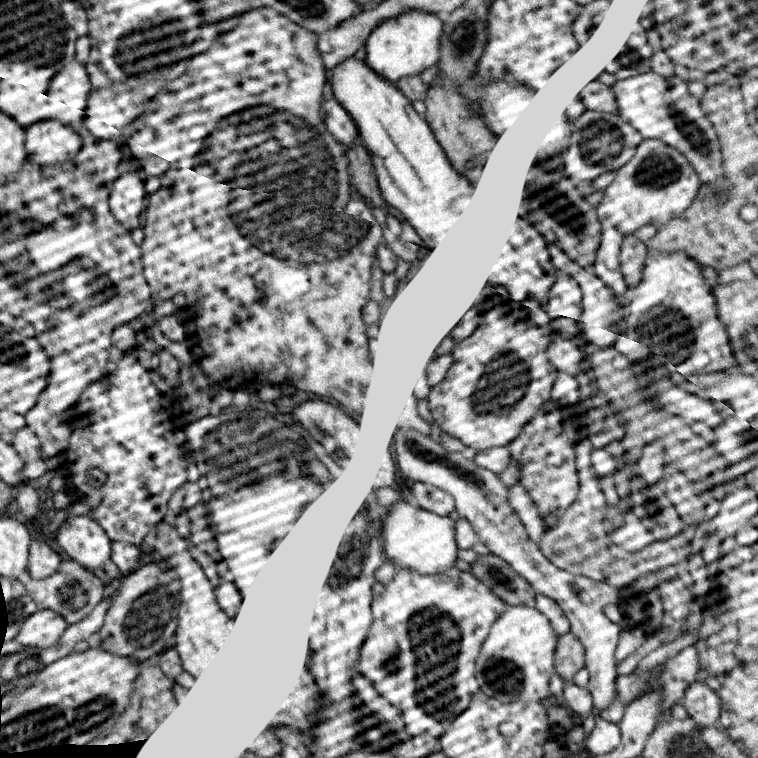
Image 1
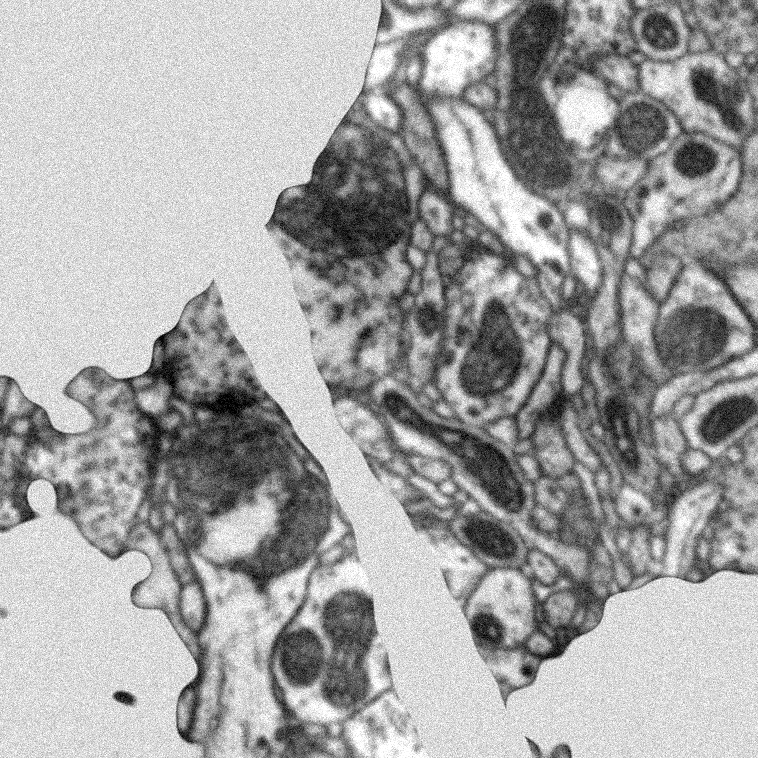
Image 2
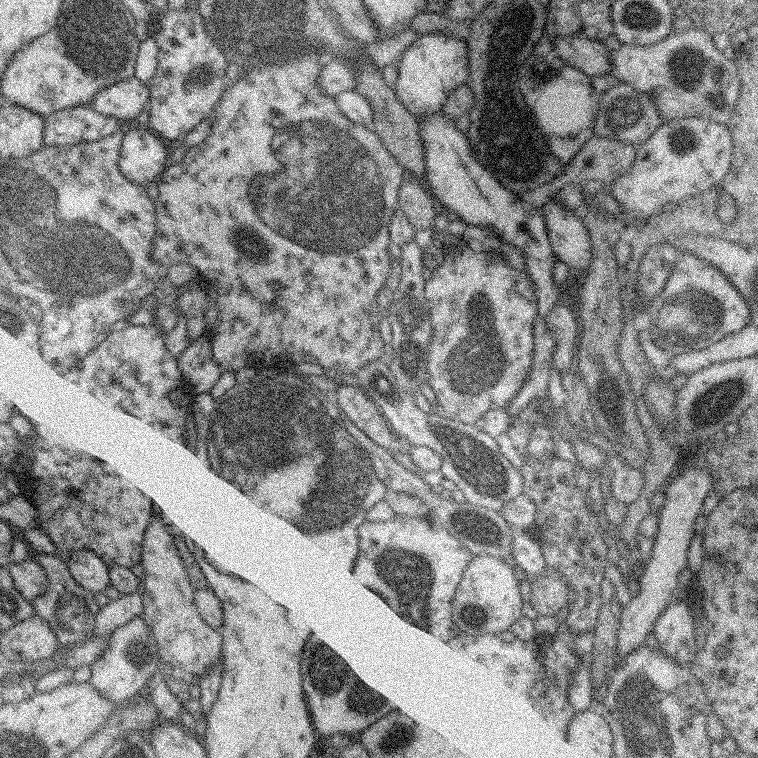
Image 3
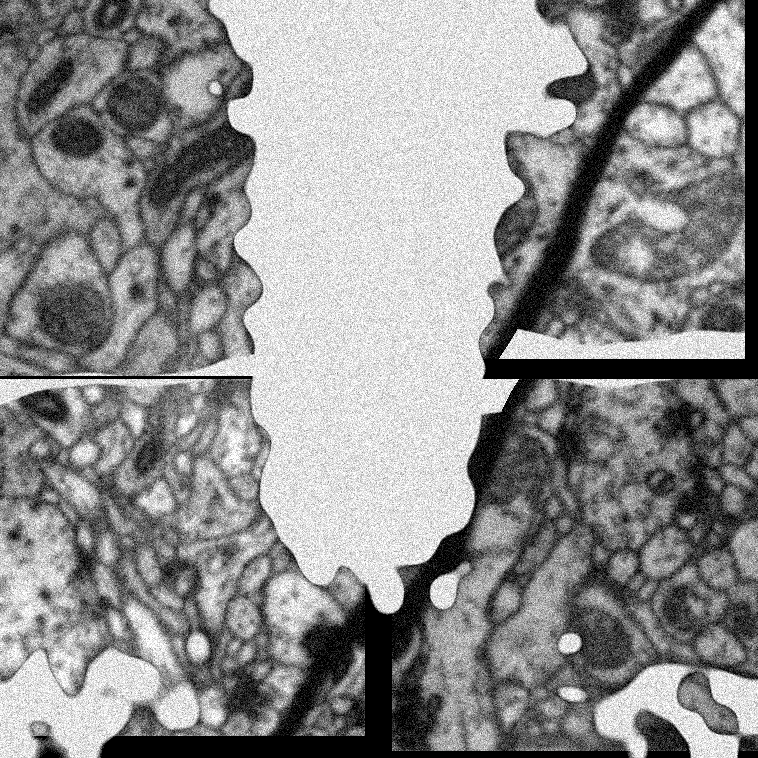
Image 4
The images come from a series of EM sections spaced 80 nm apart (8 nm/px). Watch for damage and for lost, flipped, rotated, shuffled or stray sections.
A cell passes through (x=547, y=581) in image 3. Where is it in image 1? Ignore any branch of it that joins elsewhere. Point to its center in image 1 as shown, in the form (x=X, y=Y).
(x=570, y=656)

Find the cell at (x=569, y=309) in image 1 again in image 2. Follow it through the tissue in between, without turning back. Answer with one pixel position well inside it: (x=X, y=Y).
(x=584, y=261)

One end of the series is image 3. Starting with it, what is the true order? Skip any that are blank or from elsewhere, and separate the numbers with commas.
3, 2, 4, 1

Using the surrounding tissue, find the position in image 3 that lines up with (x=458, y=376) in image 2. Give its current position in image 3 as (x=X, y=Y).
(x=443, y=371)

